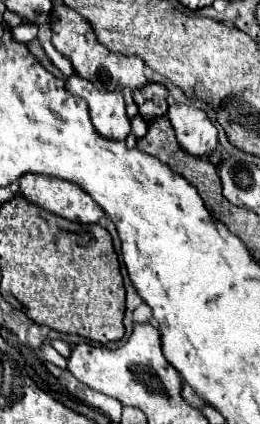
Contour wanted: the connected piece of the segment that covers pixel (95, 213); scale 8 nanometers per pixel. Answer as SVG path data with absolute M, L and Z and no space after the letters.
M25 174L19 178L19 194L31 204L73 222L97 224L105 216L89 194L67 180Z

